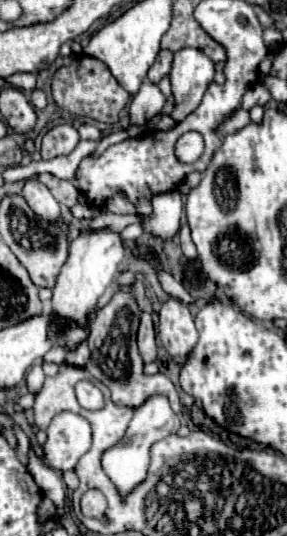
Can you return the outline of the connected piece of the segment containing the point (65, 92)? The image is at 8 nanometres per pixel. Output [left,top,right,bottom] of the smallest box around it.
[52,55,130,123]

